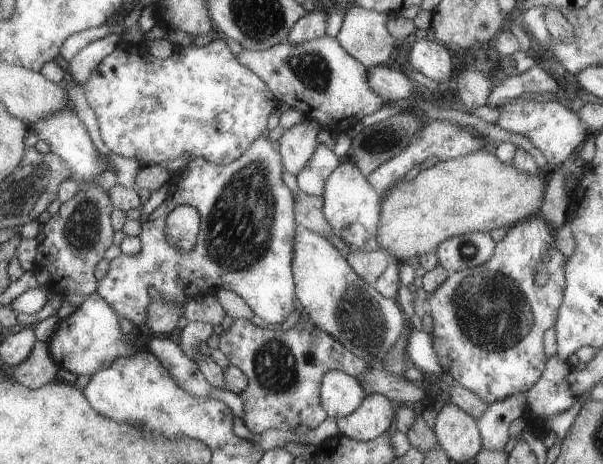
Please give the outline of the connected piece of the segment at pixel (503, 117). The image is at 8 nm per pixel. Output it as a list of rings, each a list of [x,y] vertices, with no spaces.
[[[518,99],[499,107],[498,113],[500,113],[500,115],[498,115],[497,125],[500,126],[500,129],[527,137],[536,149],[540,149],[547,166],[552,169],[558,167],[558,165],[562,165],[564,161],[568,163],[568,159],[571,159],[570,155],[572,155],[572,153],[584,143],[584,139],[586,139],[587,128],[584,127],[584,122],[574,115],[574,110],[567,109],[562,103],[557,101],[548,101],[547,99],[544,102],[522,101],[522,99]]]

